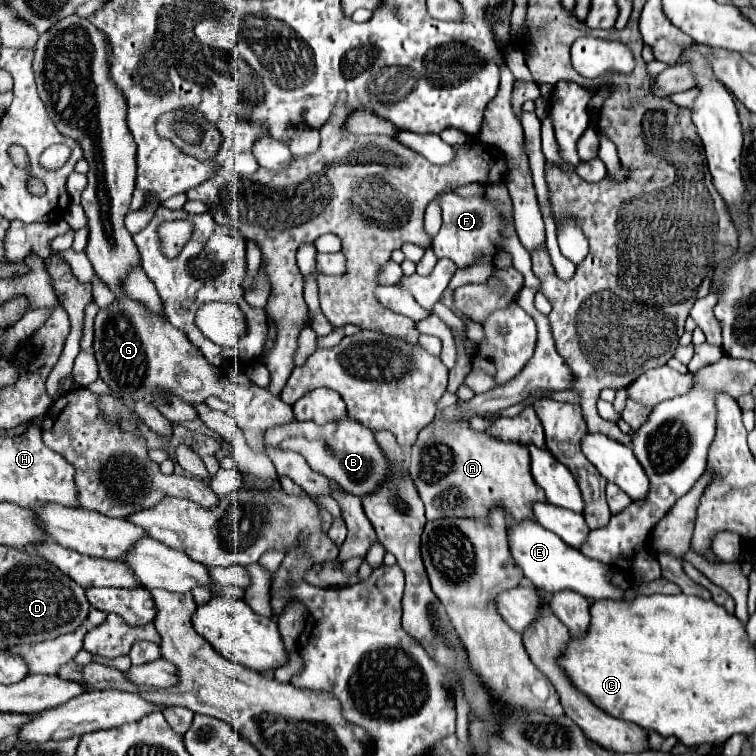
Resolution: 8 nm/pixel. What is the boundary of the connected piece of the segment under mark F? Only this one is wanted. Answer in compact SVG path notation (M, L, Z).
M447 192L439 198L439 206L441 206L441 216L443 216L443 224L439 234L433 240L433 252L437 258L449 258L453 260L459 268L471 266L479 256L485 254L497 254L501 250L501 236L499 236L499 228L501 228L501 216L497 214L497 210L489 204L487 198L461 198L453 192Z

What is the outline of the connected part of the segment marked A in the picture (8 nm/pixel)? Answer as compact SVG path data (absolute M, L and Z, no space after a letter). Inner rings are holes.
M441 418L419 432L419 440L411 448L409 476L413 478L425 504L427 520L475 518L479 522L487 522L493 508L503 508L511 520L523 522L533 520L535 502L547 502L543 490L539 490L535 480L531 480L531 458L527 446L507 444L487 436L487 432L475 432L463 418Z

